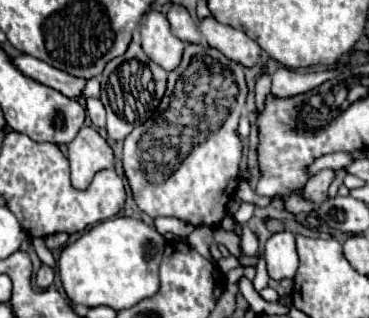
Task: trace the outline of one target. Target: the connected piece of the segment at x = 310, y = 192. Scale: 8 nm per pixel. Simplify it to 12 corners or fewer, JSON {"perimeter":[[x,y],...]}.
{"perimeter":[[320,170],[308,180],[300,196],[324,202],[336,172]]}

